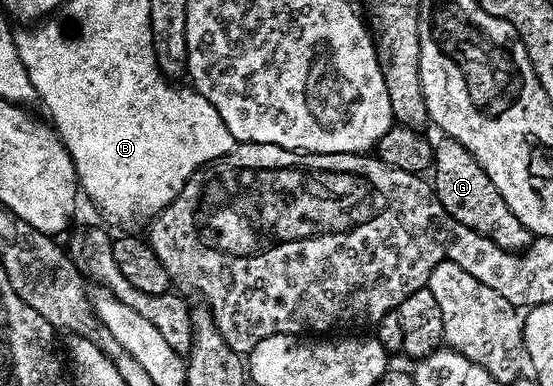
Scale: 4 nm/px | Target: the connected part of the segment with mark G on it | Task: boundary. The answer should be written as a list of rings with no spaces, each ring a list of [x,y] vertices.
[[[442,137],[439,140],[433,144],[432,186],[440,205],[444,205],[446,212],[460,225],[468,225],[468,229],[488,237],[488,241],[500,249],[515,253],[526,250],[532,242],[530,231],[518,220],[516,213],[508,209],[504,197],[500,197],[496,185],[492,185],[476,157],[455,139]]]

